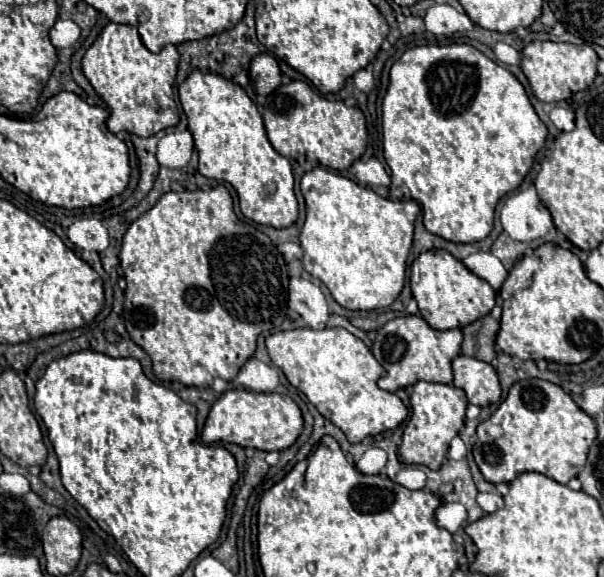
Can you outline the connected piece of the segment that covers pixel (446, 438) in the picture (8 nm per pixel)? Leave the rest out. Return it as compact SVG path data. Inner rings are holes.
M417 381L411 393L411 409L413 413L403 429L403 441L399 445L399 459L405 465L425 465L429 469L439 469L447 455L451 439L459 435L463 427L467 397L455 385Z

